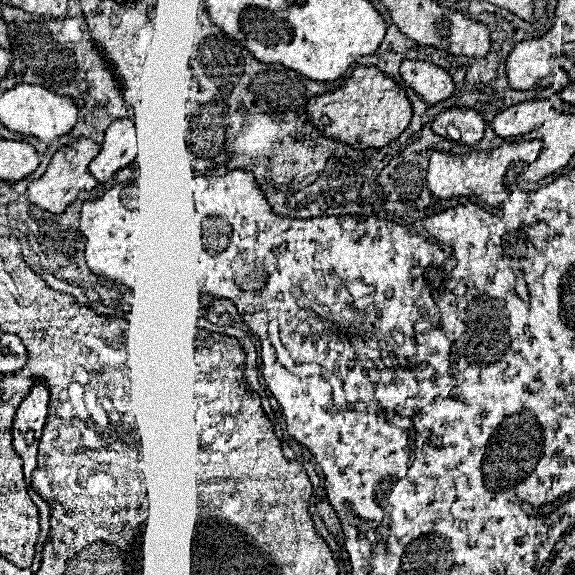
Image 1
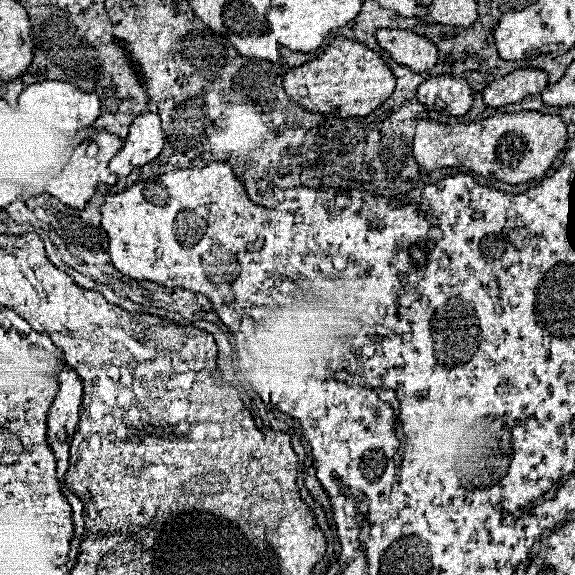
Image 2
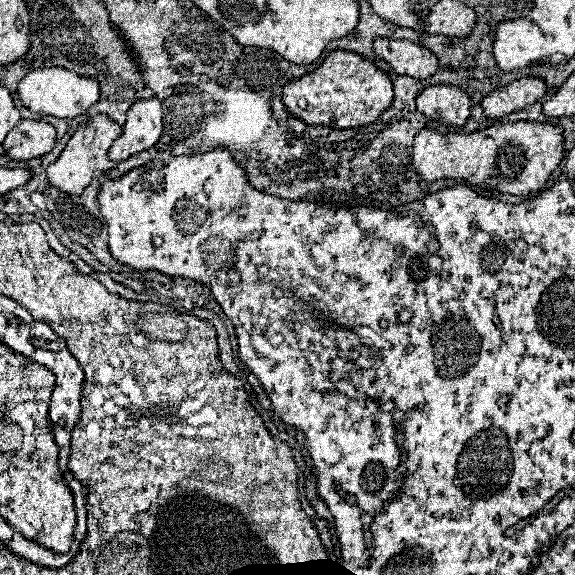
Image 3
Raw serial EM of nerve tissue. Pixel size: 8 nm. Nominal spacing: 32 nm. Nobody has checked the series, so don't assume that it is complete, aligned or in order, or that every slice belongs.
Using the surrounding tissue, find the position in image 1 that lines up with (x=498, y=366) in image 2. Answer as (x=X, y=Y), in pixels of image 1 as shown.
(x=530, y=364)

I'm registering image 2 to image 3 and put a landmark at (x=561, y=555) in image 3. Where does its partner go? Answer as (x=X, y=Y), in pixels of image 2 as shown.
(x=561, y=543)

